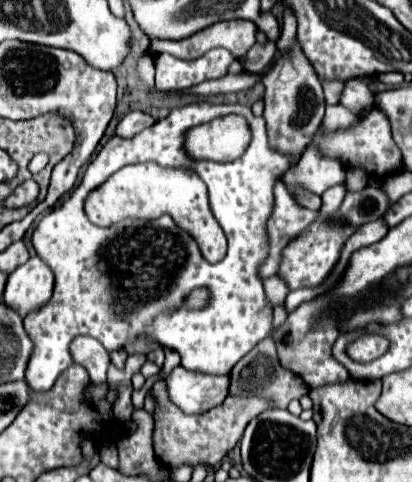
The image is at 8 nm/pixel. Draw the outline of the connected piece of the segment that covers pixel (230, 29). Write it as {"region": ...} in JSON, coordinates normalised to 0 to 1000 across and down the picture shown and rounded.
{"region":[[[558,41],[529,46],[495,58],[447,83],[369,83],[364,108],[408,108],[442,124],[471,124],[500,112],[510,100],[539,95],[587,120],[621,87],[621,50],[607,41]]]}

